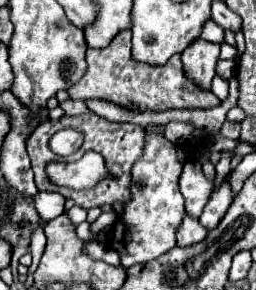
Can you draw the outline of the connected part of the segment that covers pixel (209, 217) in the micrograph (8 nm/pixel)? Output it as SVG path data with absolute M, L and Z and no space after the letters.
M224 180L224 184L220 186L220 190L214 192L214 194L210 196L208 204L204 206L204 212L202 212L202 216L200 216L200 224L202 224L206 230L216 228L218 222L224 218L228 206L232 204L232 200L234 200L234 196L232 196L232 192L230 192L228 182Z

